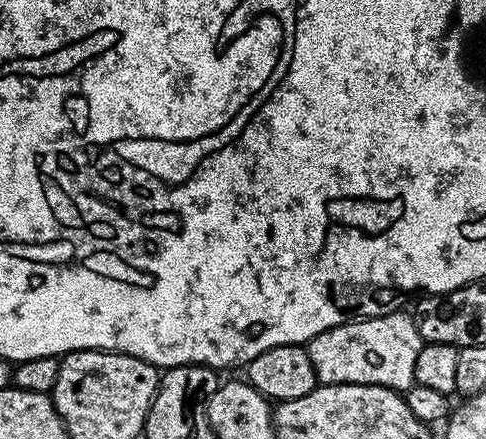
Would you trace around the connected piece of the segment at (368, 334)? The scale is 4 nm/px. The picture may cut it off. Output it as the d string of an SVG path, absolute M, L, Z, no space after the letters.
M405 312L384 314L378 318L362 318L356 322L344 322L331 328L307 343L311 364L315 364L318 383L334 386L335 384L375 384L386 386L398 392L409 390L415 385L415 359L419 357L422 340L417 325Z

